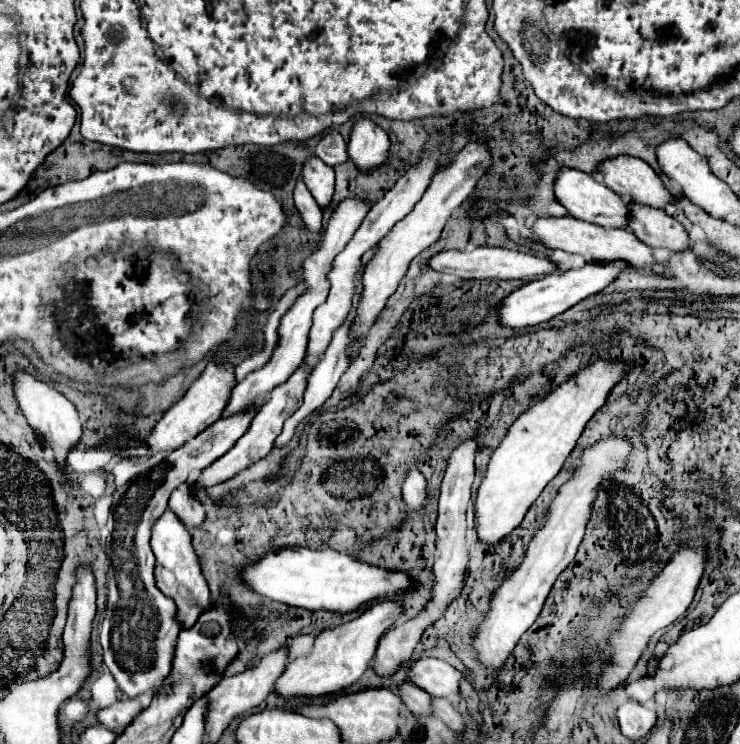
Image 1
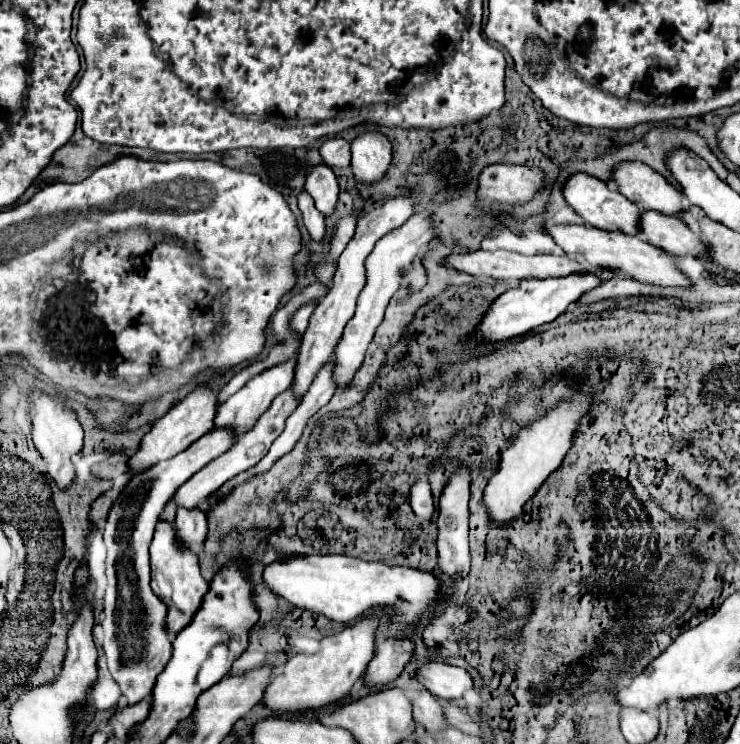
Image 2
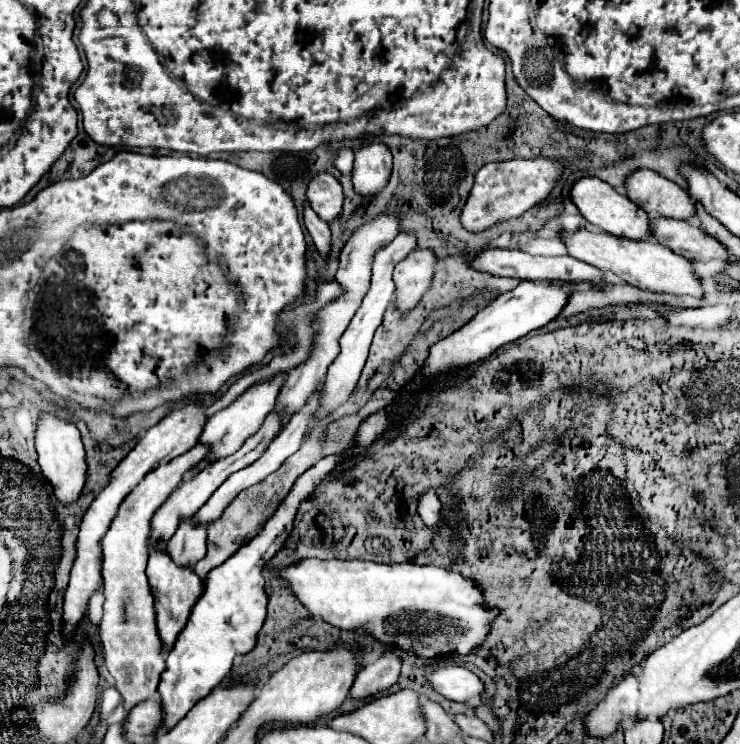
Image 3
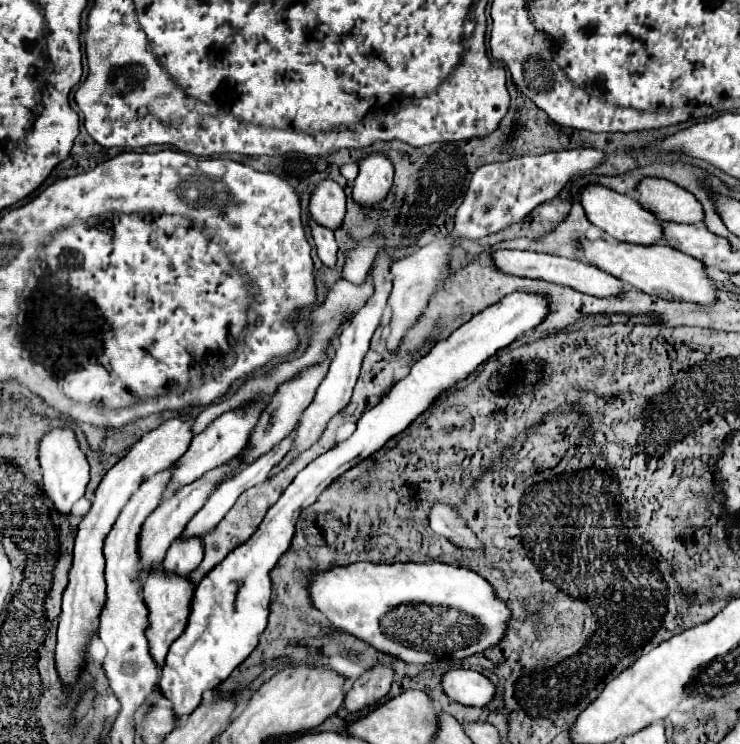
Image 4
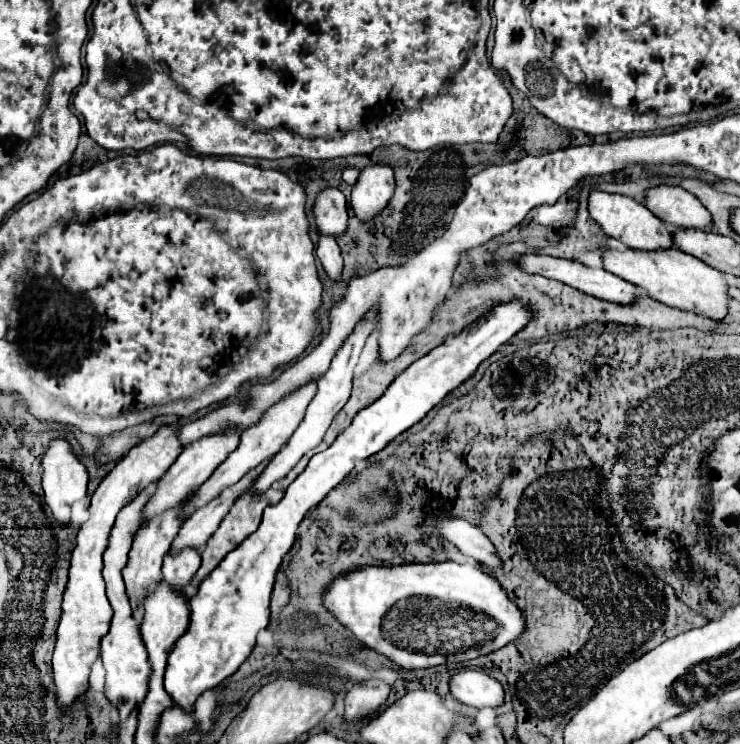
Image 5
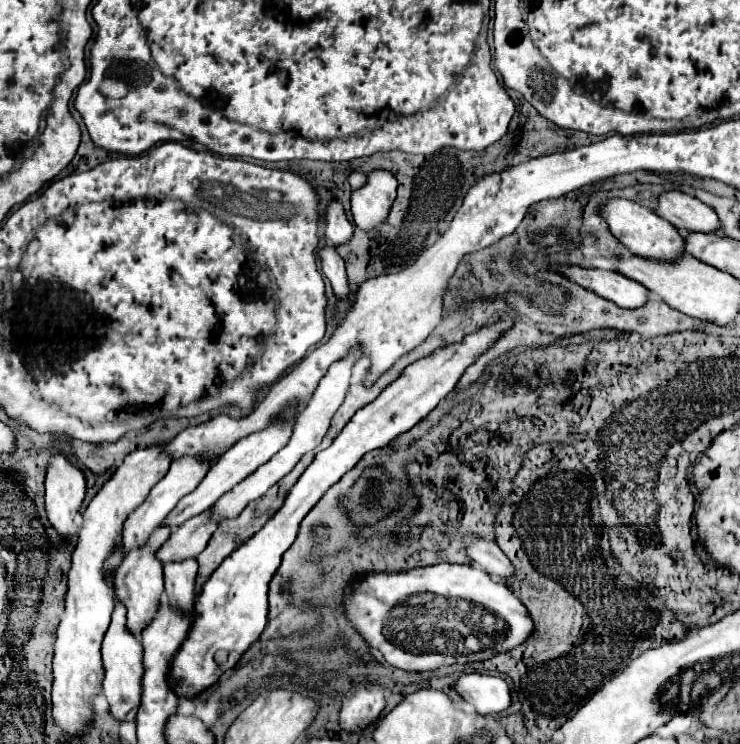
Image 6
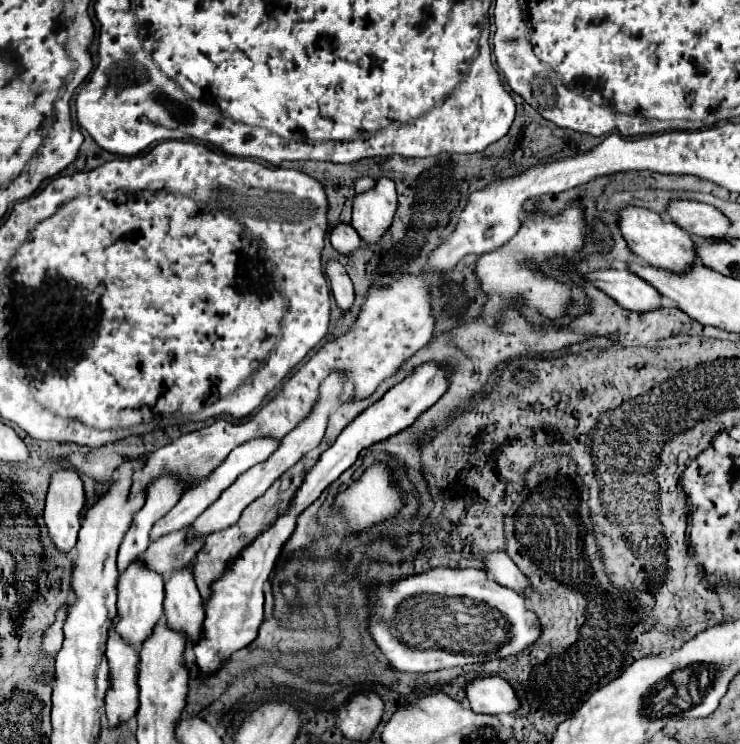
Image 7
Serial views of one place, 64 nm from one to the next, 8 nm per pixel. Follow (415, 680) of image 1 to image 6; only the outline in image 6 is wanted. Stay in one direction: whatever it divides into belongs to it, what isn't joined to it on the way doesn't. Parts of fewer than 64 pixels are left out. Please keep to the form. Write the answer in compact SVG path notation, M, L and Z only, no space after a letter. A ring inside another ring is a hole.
M464 674L456 682L456 692L480 714L500 714L512 704L506 680L488 674Z

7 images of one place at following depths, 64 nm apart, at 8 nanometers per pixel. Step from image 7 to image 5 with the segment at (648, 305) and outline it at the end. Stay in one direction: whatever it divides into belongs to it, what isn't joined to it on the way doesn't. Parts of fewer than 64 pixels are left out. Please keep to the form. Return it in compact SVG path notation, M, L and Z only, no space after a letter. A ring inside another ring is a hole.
M526 254L520 258L520 266L530 272L530 274L542 274L546 278L554 278L560 280L564 284L570 284L582 292L588 292L596 298L608 300L608 302L616 302L616 304L634 304L638 300L638 296L634 296L634 284L610 274L604 268L588 268L580 262L572 262L572 260L562 260L562 258L552 258L552 256L542 256L542 254Z

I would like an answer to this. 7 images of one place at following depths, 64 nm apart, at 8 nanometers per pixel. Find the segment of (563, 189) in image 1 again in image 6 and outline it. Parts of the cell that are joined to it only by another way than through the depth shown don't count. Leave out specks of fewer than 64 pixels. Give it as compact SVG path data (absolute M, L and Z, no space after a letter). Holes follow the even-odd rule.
M614 198L602 202L602 218L610 224L612 234L634 254L640 258L674 262L684 254L684 236L664 218L660 218L650 208L644 208L626 198Z

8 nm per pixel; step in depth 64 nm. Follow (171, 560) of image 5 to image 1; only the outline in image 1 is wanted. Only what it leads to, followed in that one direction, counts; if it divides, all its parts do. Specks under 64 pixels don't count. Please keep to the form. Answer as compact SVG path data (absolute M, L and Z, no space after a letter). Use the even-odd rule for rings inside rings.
M182 484L172 492L168 506L172 512L176 512L176 516L188 530L202 526L206 520L206 512L202 504L196 500L196 496L192 496L192 492L188 490L188 484Z

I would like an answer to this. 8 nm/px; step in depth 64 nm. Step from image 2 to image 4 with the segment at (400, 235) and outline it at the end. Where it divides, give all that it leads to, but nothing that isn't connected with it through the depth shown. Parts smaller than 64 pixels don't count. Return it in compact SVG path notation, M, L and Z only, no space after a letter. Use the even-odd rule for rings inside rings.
M382 252L382 254L378 256L378 260L374 262L372 276L374 276L376 292L372 294L372 298L368 300L368 304L366 304L360 312L356 312L356 316L352 318L352 322L350 322L350 324L344 328L344 332L340 334L340 338L338 338L338 348L336 348L336 354L334 354L334 358L332 358L332 362L330 362L328 374L326 374L326 378L322 380L322 384L318 386L318 392L316 392L312 404L306 408L306 412L302 414L302 420L300 420L300 424L298 424L298 428L296 428L294 446L292 446L292 450L282 458L282 462L276 464L276 466L270 470L268 478L272 478L272 476L276 476L278 472L282 472L286 466L292 464L292 460L294 460L298 454L302 454L302 452L308 450L312 444L316 444L316 442L320 440L322 432L326 430L328 422L332 420L332 416L338 414L342 408L348 406L348 400L350 400L350 396L352 396L352 388L354 388L354 384L356 384L356 380L358 380L358 374L360 374L362 358L364 358L364 354L366 354L368 348L370 348L370 338L372 338L374 330L378 328L378 324L380 324L380 320L382 320L382 314L384 314L384 308L386 308L386 300L388 300L388 292L390 292L388 268L390 268L392 262L394 262L394 260L390 258L390 252Z

